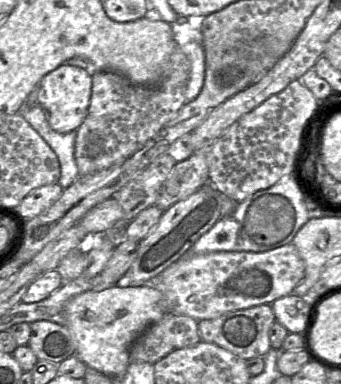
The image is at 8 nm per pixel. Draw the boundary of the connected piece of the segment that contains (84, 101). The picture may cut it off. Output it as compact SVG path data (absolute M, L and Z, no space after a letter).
M63 63L41 79L37 88L38 105L44 109L48 123L54 131L67 133L76 131L81 125L90 102L91 76L83 68Z

